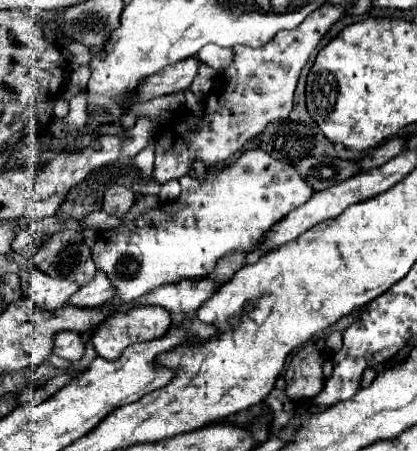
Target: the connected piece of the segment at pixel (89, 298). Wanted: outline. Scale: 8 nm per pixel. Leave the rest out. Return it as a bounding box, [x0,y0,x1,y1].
[67,271,113,309]

